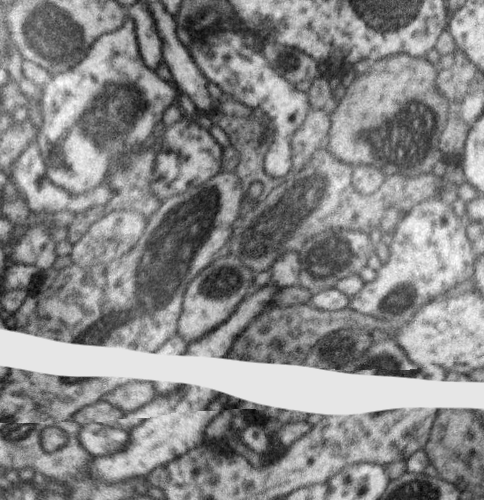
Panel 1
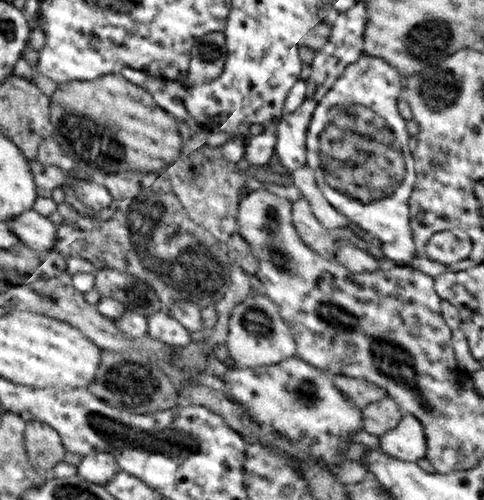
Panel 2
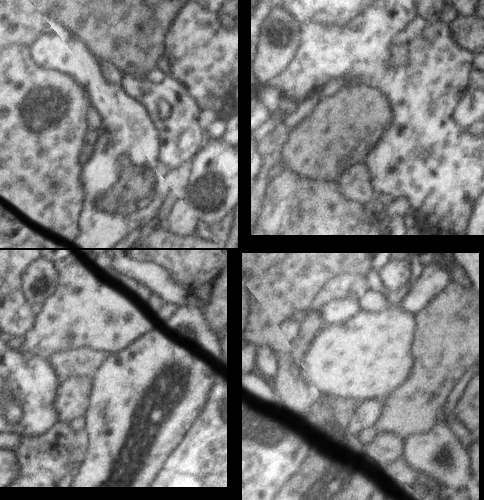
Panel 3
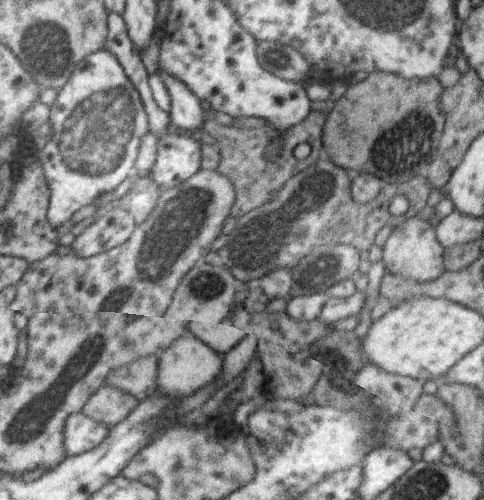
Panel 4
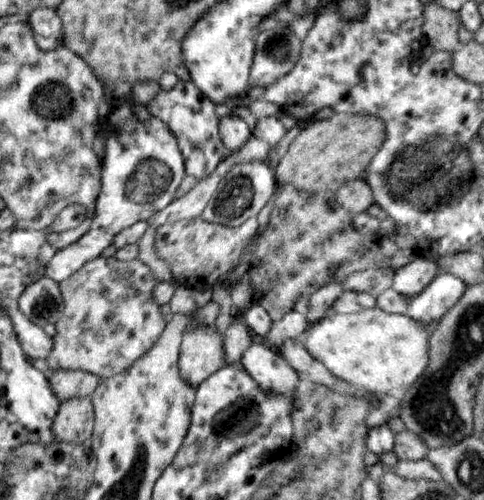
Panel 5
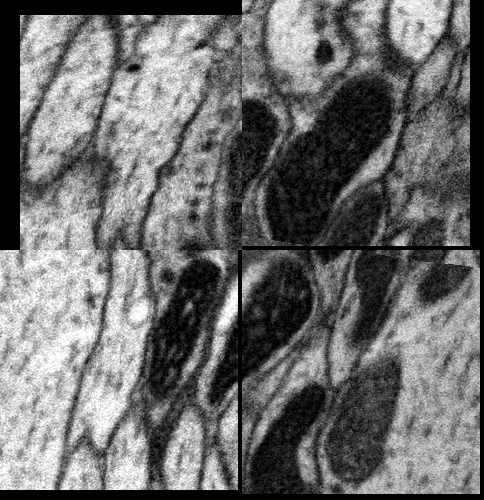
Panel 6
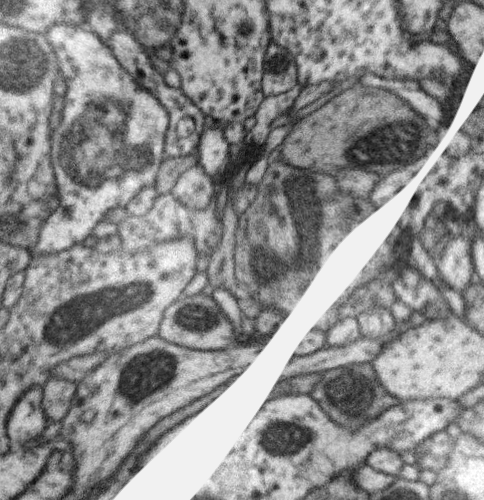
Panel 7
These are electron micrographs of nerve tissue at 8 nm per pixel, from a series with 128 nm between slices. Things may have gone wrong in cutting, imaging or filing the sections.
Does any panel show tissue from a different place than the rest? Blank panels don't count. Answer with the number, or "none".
6

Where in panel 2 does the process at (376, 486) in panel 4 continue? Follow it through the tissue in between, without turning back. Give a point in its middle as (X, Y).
(98, 469)

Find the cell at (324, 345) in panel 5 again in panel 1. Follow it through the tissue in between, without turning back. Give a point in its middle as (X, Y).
(455, 335)

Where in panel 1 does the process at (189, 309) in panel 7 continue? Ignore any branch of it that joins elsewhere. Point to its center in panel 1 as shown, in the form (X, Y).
(214, 295)

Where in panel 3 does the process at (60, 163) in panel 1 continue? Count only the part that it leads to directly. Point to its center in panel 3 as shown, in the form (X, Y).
(134, 168)

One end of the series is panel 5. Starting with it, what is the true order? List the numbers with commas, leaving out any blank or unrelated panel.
5, 3, 7, 2, 4, 1

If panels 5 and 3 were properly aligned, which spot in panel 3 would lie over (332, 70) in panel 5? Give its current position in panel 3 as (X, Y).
(325, 51)

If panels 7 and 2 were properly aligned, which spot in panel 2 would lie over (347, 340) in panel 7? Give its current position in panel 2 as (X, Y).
(140, 331)

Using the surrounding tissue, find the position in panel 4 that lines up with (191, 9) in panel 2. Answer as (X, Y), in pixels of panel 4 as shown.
(288, 9)

